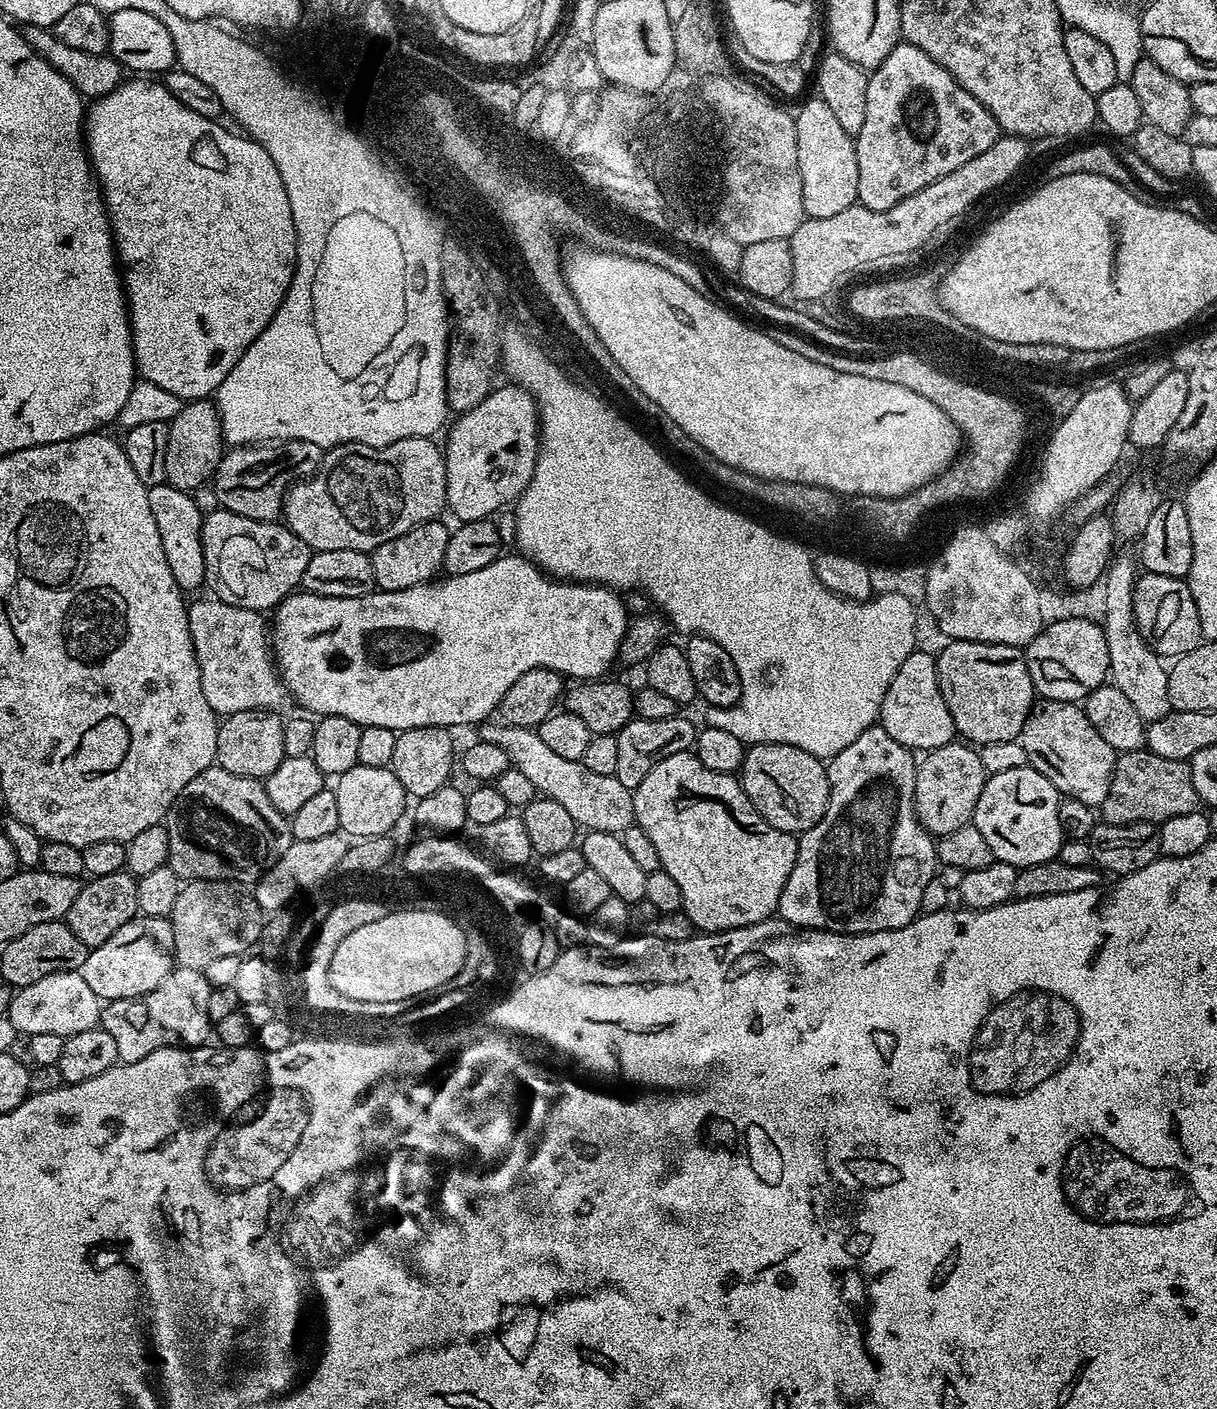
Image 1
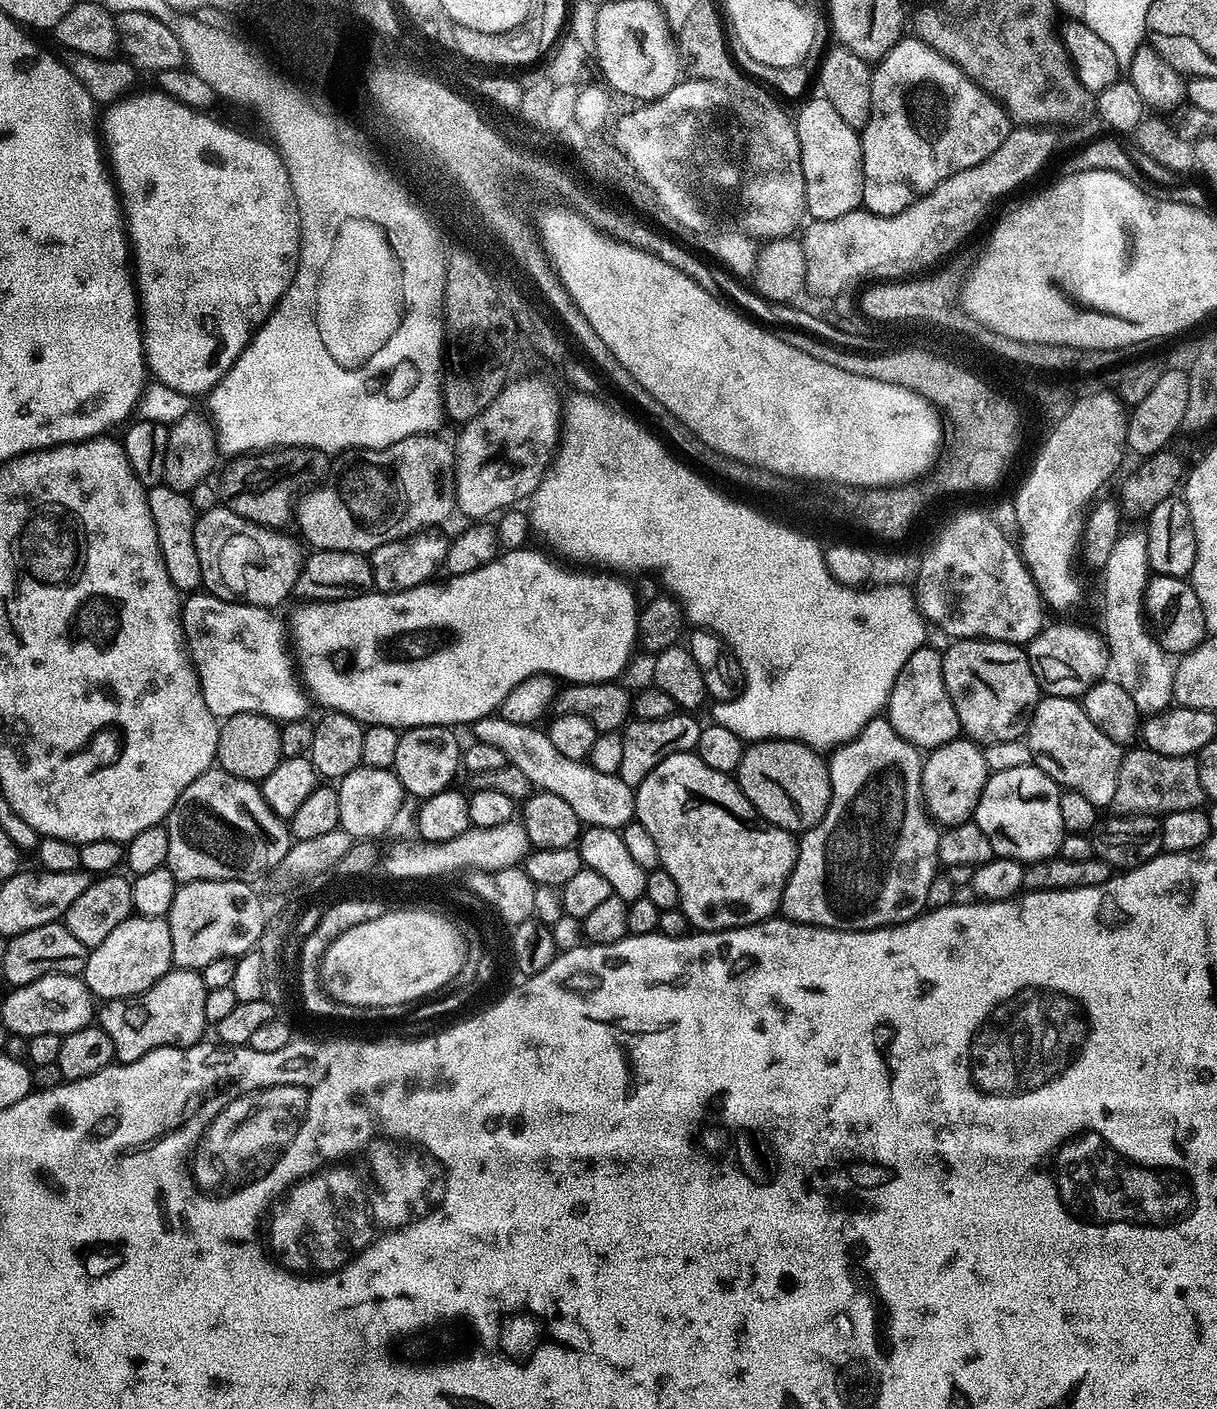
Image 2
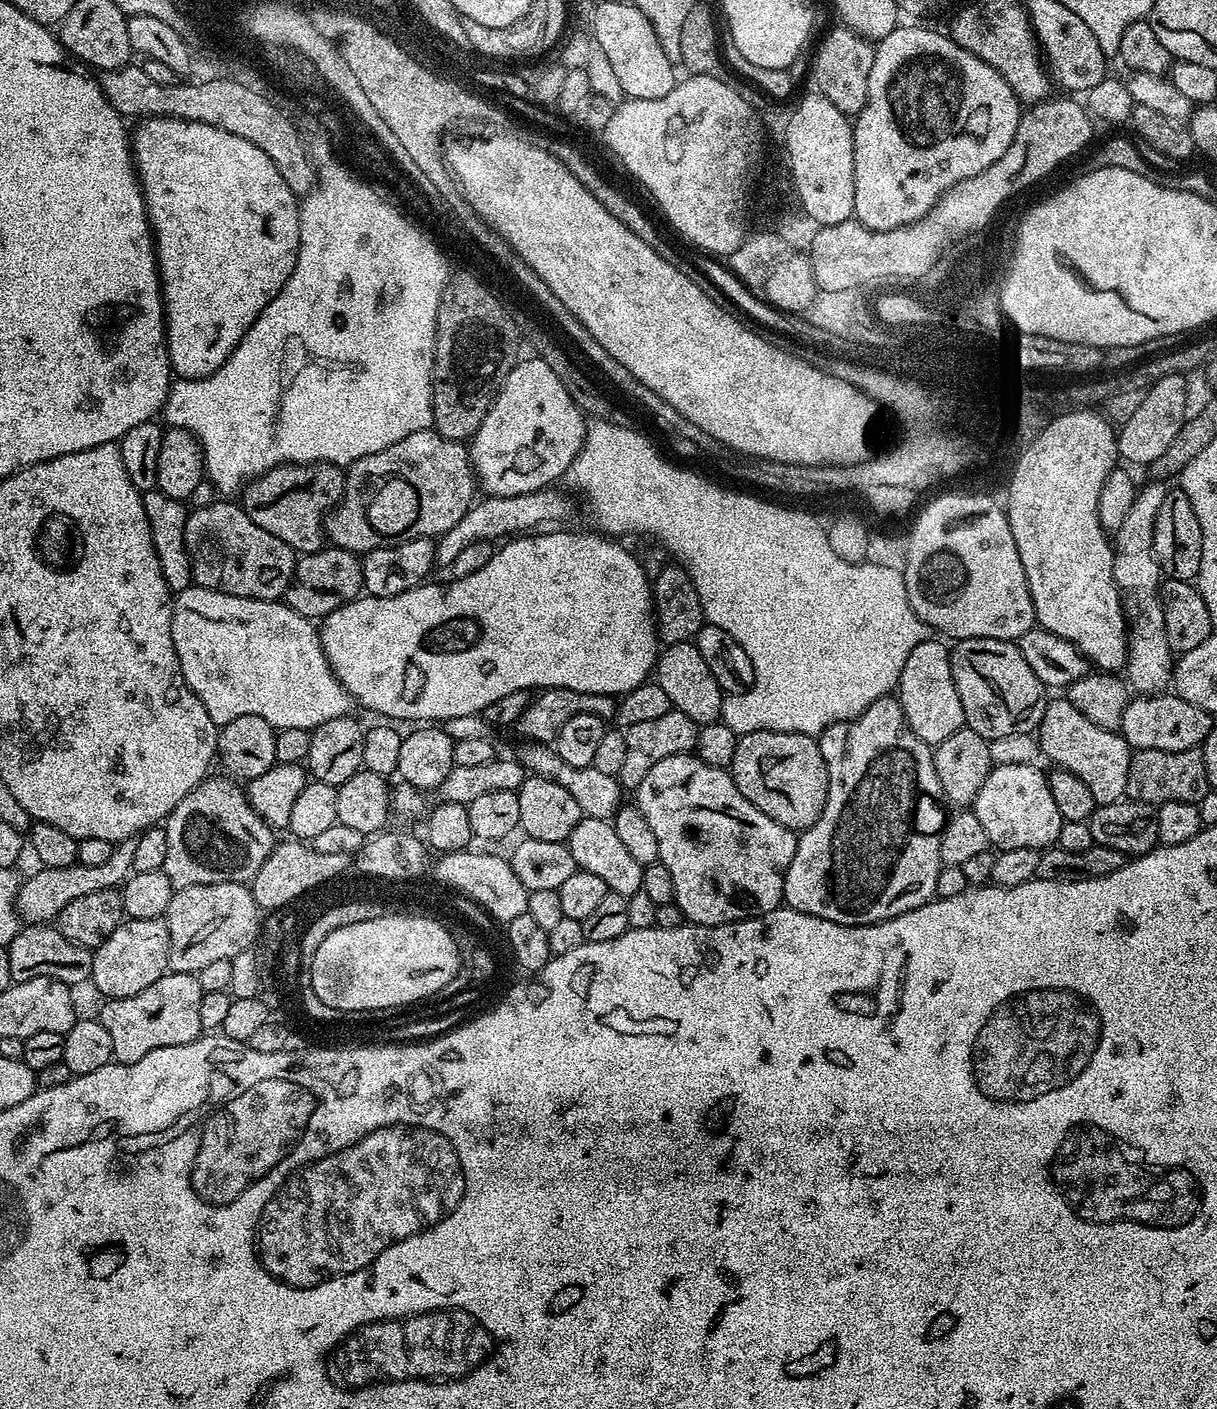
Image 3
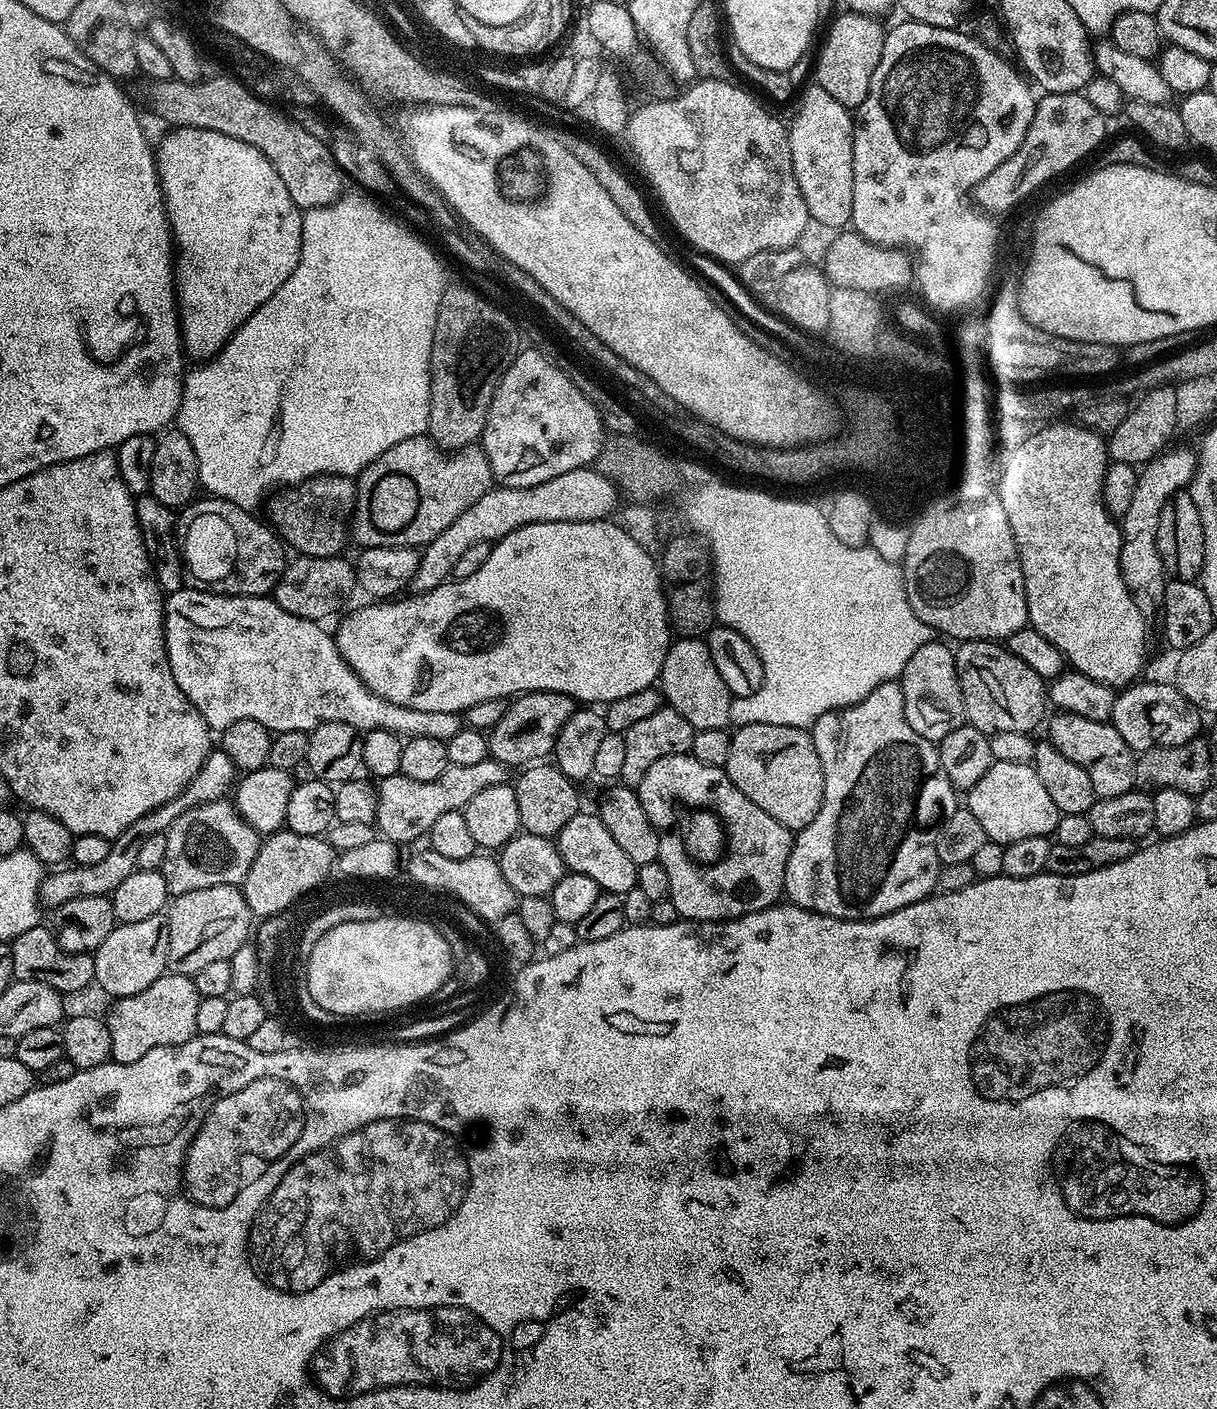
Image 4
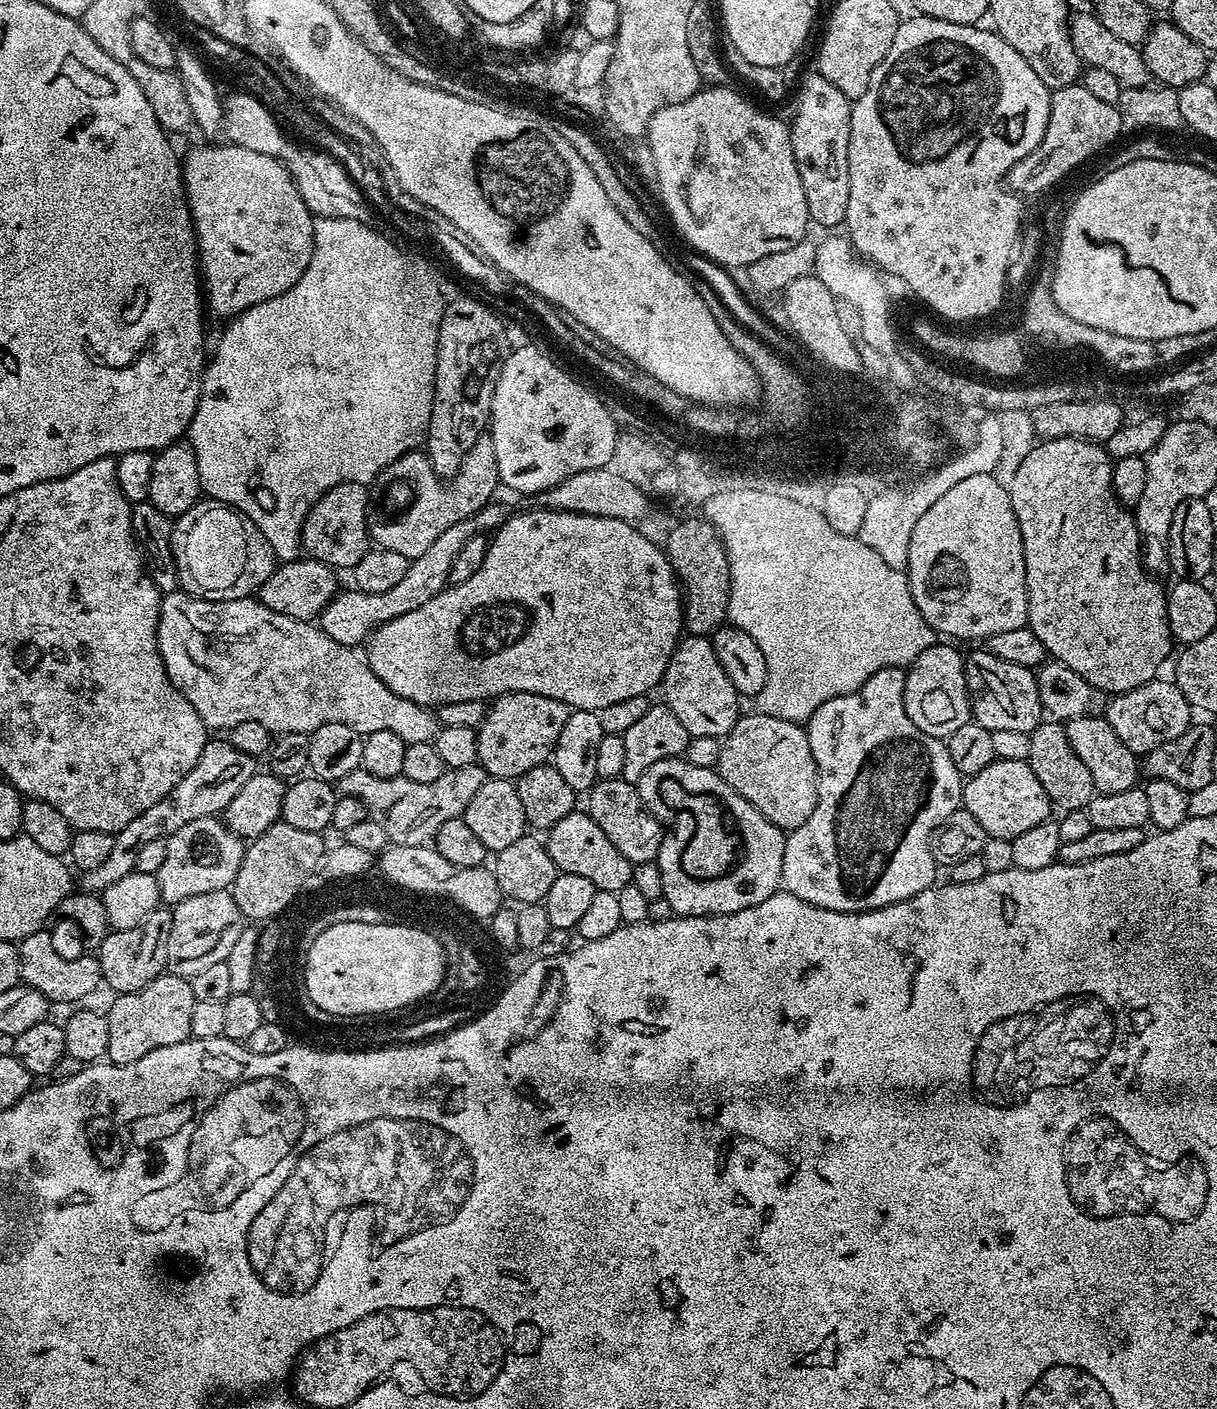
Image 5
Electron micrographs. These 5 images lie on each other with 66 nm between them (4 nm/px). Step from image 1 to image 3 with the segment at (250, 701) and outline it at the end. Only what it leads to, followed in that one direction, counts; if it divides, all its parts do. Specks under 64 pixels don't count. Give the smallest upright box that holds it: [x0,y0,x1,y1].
[170,586,354,730]

